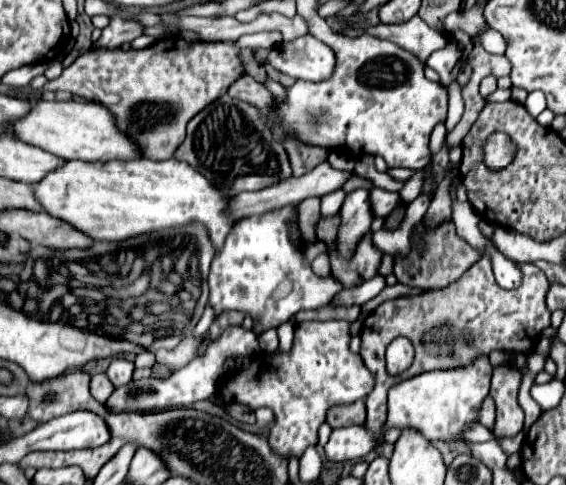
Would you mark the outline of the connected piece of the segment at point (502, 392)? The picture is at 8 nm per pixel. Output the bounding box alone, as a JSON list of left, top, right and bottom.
[491,363,525,437]

